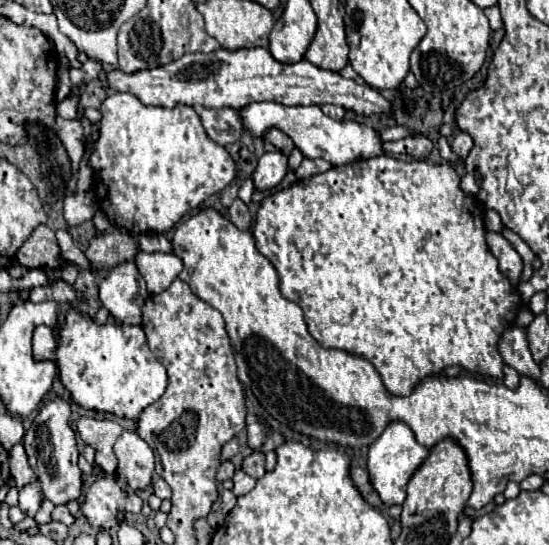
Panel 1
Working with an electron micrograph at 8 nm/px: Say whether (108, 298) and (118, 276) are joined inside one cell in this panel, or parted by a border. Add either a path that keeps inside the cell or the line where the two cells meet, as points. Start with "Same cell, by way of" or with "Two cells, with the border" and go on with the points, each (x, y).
Same cell, by way of (111, 287)

